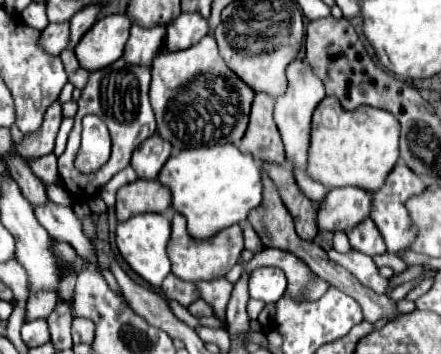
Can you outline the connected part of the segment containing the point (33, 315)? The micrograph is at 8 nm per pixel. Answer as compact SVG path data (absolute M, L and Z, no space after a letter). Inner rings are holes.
M37 291L35 295L31 295L27 299L27 309L25 322L35 321L37 317L47 317L49 311L53 311L53 305L55 305L55 297L57 293L55 291Z

